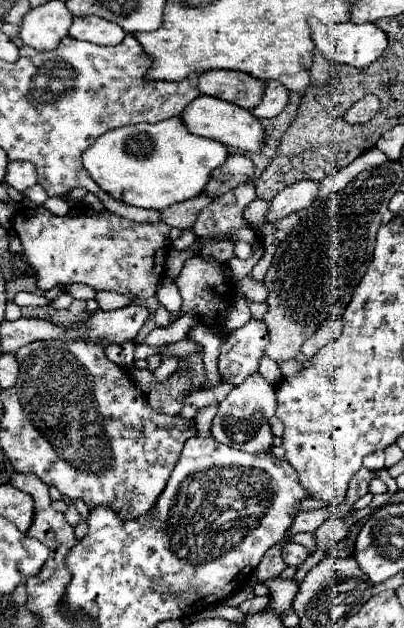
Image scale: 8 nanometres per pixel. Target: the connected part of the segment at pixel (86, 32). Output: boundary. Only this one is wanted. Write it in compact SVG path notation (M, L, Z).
M74 17L70 35L96 45L118 45L126 33L116 23L104 21L100 17Z

